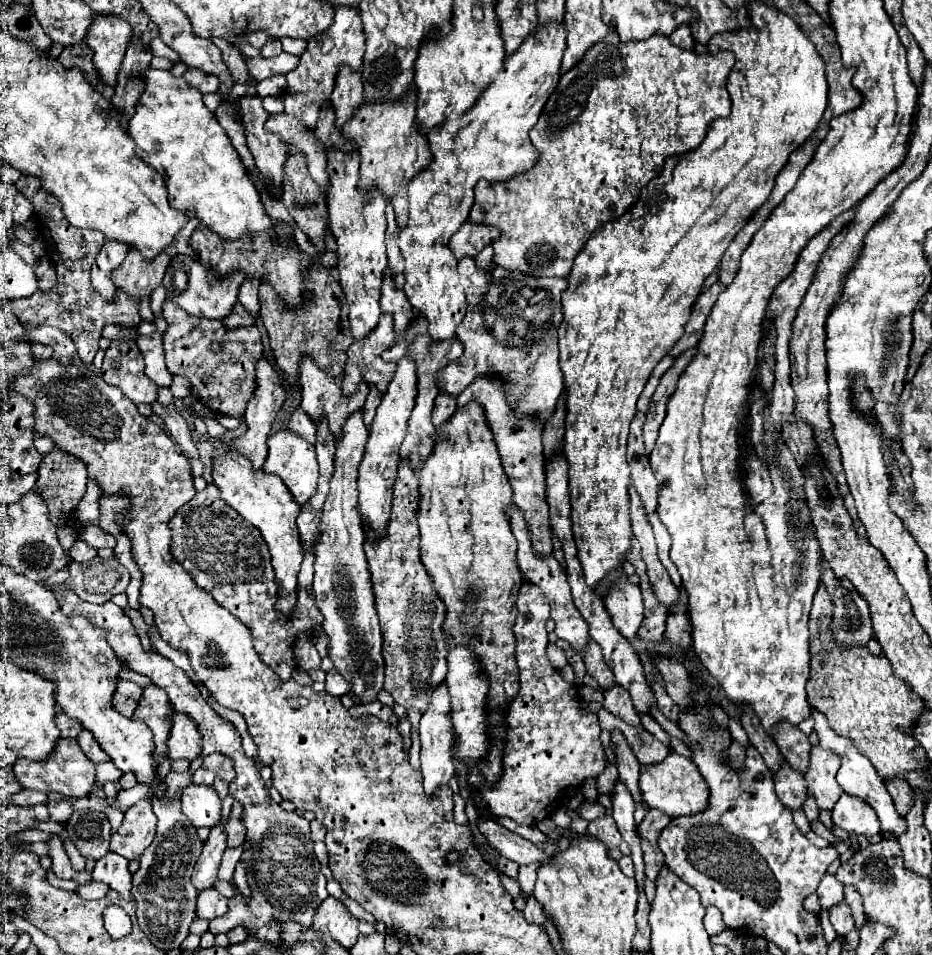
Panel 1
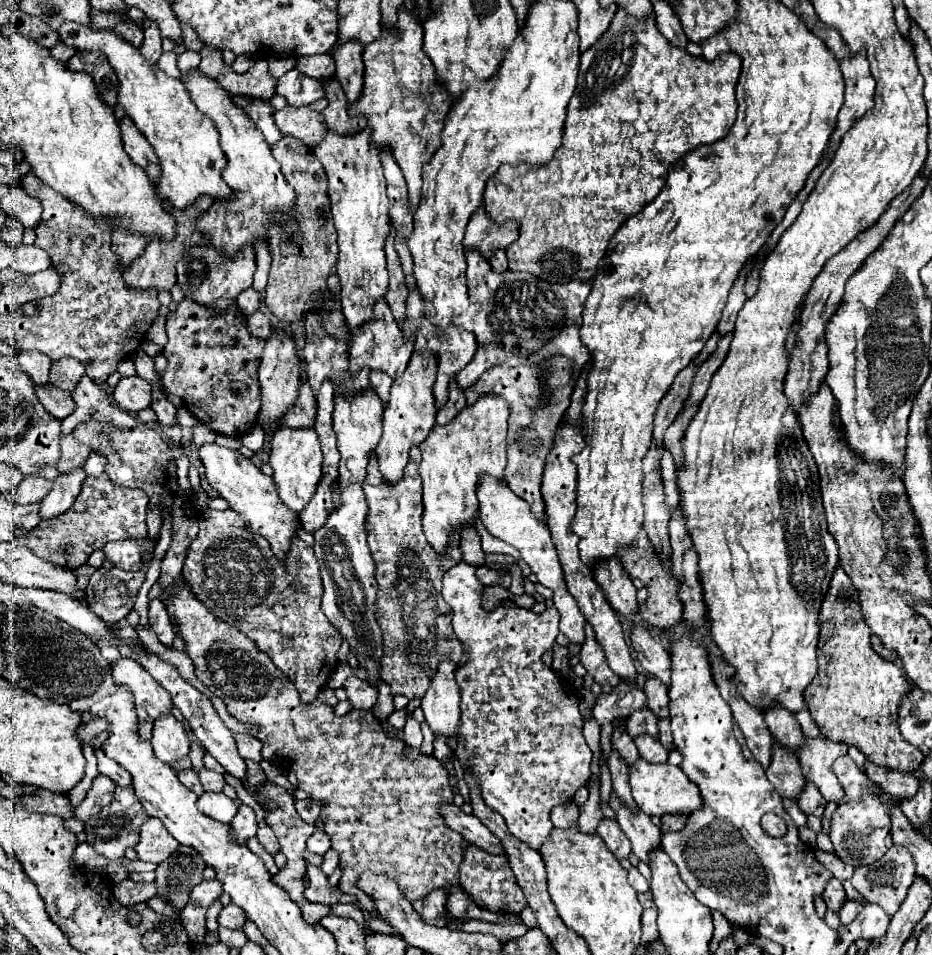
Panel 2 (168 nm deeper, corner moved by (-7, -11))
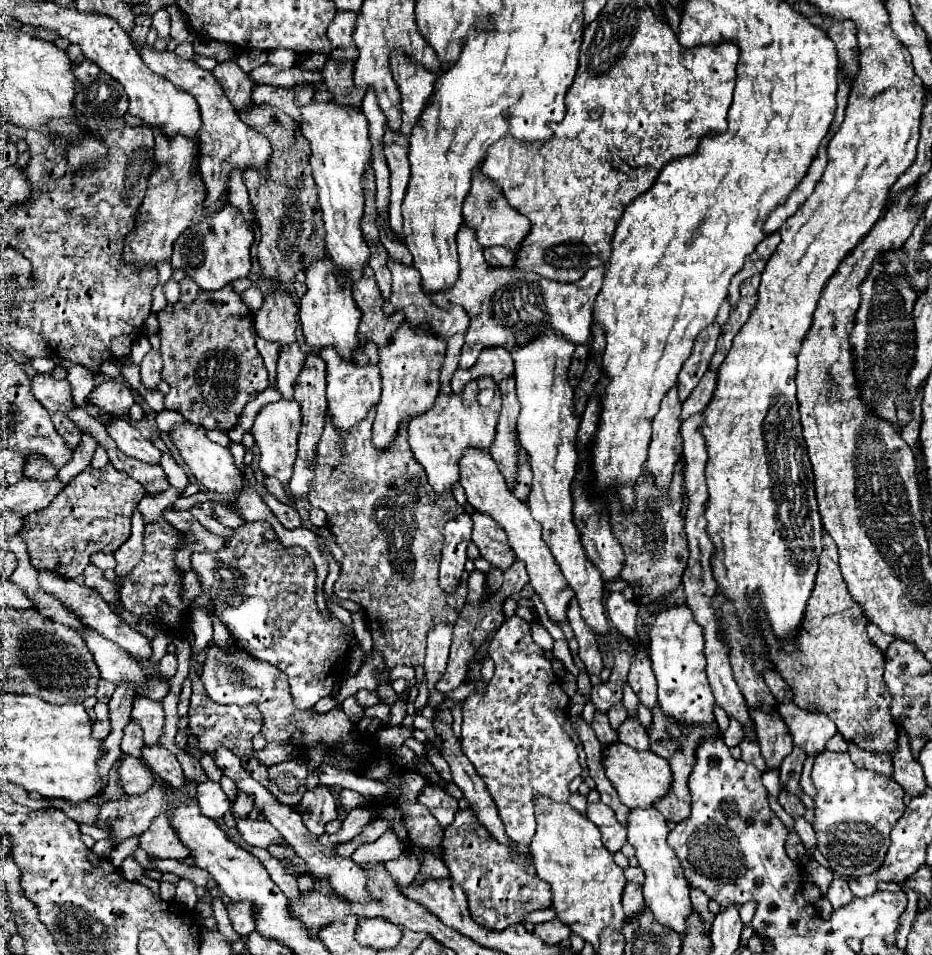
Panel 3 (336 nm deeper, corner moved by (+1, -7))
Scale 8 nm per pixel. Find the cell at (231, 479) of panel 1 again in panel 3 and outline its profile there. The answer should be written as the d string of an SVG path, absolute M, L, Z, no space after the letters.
M181 424L181 426L175 426L171 434L171 440L173 444L181 450L181 456L185 460L185 464L189 466L189 470L193 472L193 476L197 478L197 482L205 488L205 490L211 490L211 492L217 492L225 498L231 498L231 496L237 496L243 492L243 474L241 470L235 466L235 460L233 460L233 454L211 442L207 436L205 436L205 430L195 426L195 424Z

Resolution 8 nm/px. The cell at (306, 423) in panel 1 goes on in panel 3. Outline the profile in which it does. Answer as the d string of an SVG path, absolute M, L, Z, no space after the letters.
M291 344L285 346L279 352L279 360L277 360L277 390L281 392L281 398L293 398L293 388L299 376L299 370L303 368L305 356L299 348L299 344Z

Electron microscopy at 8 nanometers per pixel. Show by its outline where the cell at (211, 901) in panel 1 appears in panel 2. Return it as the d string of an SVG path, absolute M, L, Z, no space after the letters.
M229 904L223 908L221 916L219 916L219 924L225 926L225 928L233 928L233 930L241 930L243 924L245 924L247 916L243 912L243 908L235 906L235 904Z

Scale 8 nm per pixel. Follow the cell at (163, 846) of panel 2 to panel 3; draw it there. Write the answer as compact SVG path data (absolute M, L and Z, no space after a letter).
M165 814L157 816L147 832L139 836L139 848L143 848L147 854L157 858L177 858L183 860L189 856L189 852L183 848L179 838L175 836L175 830L171 828Z

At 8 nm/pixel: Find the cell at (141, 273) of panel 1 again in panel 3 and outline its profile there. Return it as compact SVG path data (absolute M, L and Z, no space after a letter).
M155 136L155 172L149 178L147 194L139 208L139 224L125 238L123 260L127 264L155 266L159 262L169 262L173 242L181 232L196 223L202 214L209 213L203 206L205 184L199 174L191 174L191 164L197 158L195 154L197 150L191 140L183 140L181 136L175 140L163 140L163 136Z

